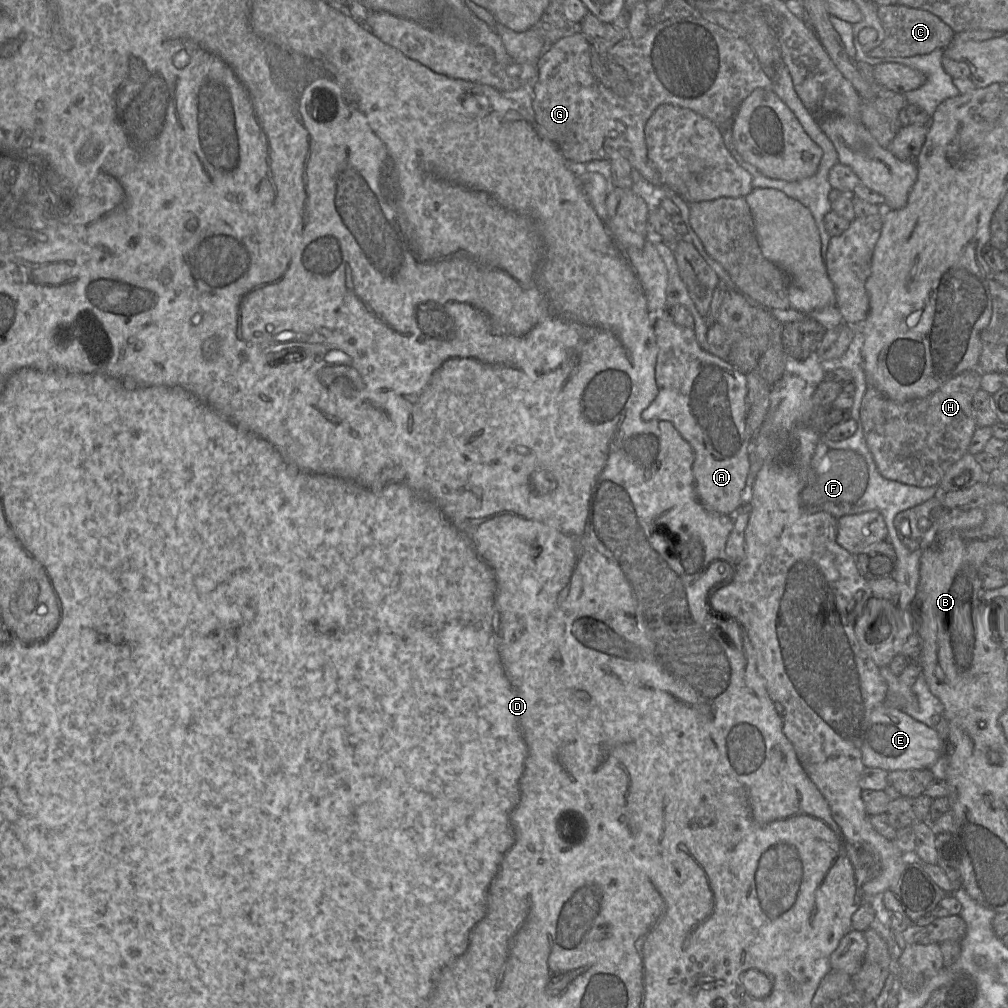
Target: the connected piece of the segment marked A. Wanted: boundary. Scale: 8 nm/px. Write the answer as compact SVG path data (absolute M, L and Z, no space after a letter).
M664 311L654 319L657 341L655 380L658 394L642 413L644 421L661 419L670 421L694 451L692 472L696 494L705 508L722 515L734 516L742 506L741 494L746 487L750 470L750 444L753 438L746 427L746 375L731 364L705 351L699 345L695 331L681 327L673 321L670 312Z

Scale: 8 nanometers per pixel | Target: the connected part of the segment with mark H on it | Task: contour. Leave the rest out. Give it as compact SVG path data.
M970 369L951 378L936 391L924 398L897 402L889 399L872 386L868 386L860 407L863 434L879 473L886 479L920 488L937 487L947 469L968 451L977 425L973 415L972 401L980 389L981 376L978 369Z

